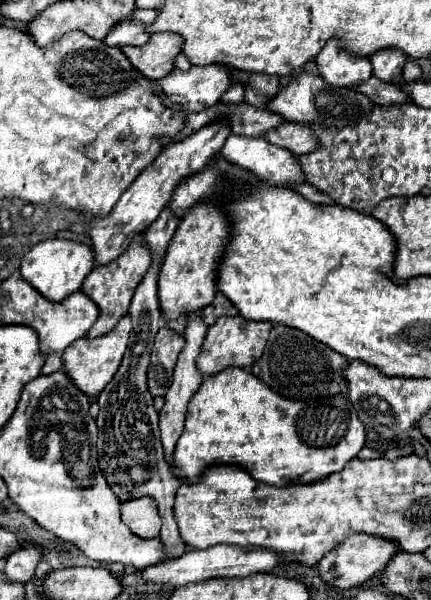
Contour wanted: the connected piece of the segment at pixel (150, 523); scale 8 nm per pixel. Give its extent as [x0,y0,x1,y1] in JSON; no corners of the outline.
[122,497,160,539]

